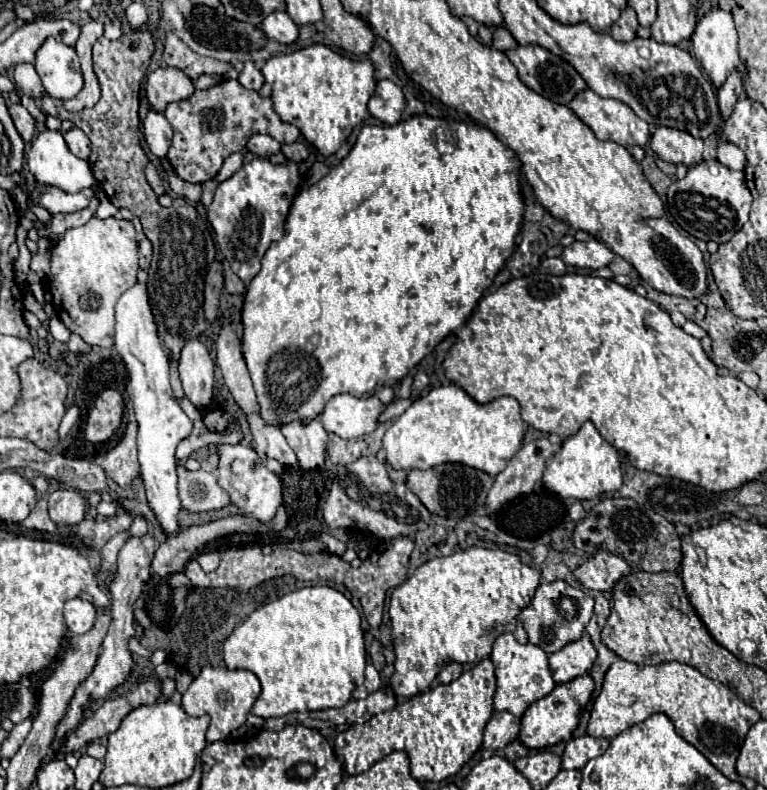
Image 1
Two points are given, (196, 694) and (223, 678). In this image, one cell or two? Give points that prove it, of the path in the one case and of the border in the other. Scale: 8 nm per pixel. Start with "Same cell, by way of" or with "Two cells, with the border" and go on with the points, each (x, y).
Same cell, by way of (211, 689)

